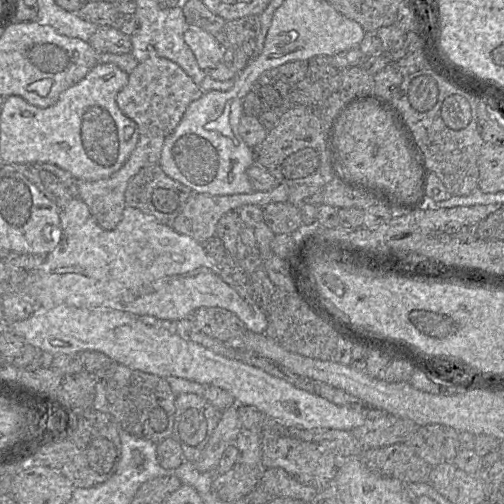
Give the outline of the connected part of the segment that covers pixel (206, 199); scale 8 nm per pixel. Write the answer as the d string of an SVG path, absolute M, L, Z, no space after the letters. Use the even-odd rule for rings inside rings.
M279 184L268 191L253 191L249 194L233 195L209 195L203 193L193 193L187 200L181 213L174 219L171 228L179 234L187 235L198 243L204 243L215 235L218 221L223 215L230 211L238 210L245 205L256 205L261 208L279 202L287 202L290 186Z

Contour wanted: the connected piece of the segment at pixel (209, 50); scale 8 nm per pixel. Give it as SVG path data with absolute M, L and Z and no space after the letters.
M190 27L184 33L184 40L203 70L211 70L223 60L224 46L207 31Z

